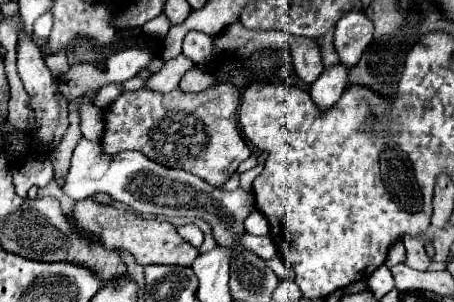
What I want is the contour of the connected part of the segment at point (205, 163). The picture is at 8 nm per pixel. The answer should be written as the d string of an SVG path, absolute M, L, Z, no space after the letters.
M224 83L216 85L212 91L200 93L184 93L180 89L158 93L148 87L124 91L104 109L104 133L100 145L108 155L126 149L140 151L164 167L184 169L208 181L212 187L222 187L238 165L252 155L238 129L238 103L238 89Z

